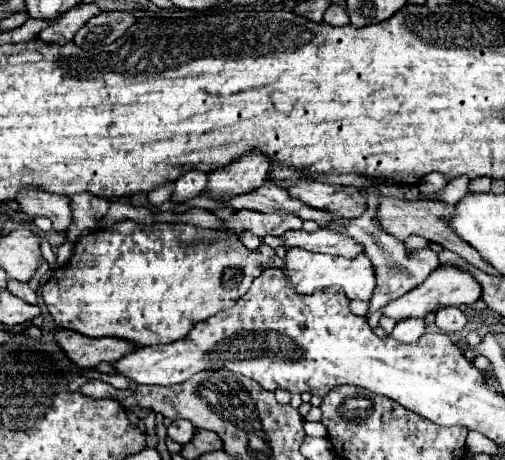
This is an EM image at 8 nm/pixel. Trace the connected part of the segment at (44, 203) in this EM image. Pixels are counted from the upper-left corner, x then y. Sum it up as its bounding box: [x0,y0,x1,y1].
[16,189,72,231]

